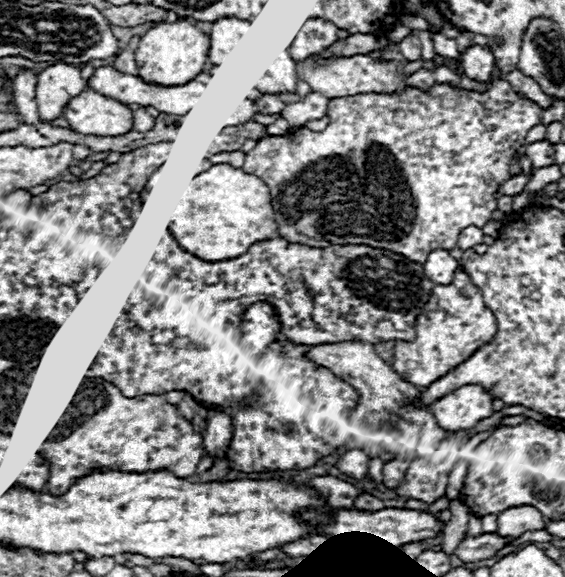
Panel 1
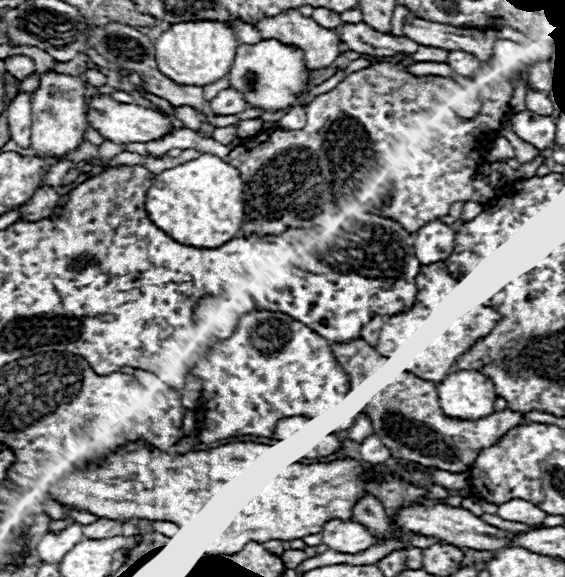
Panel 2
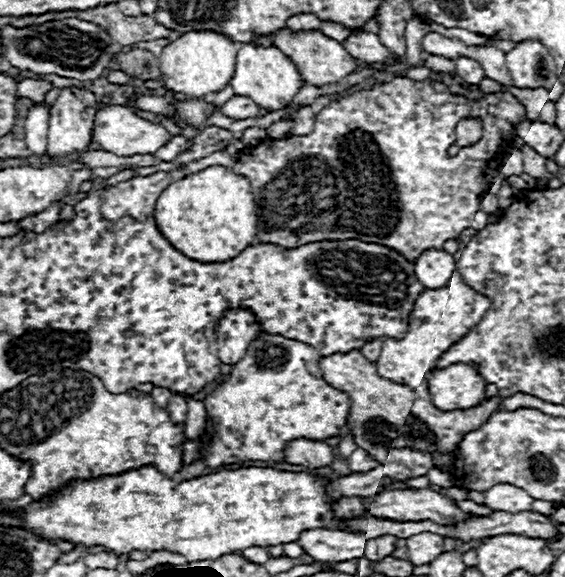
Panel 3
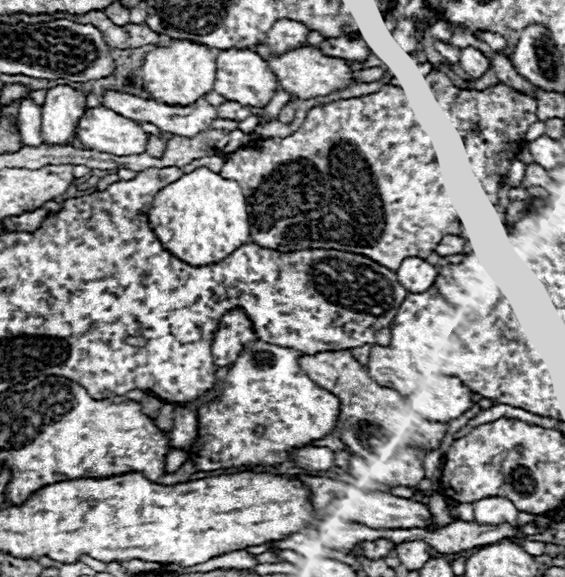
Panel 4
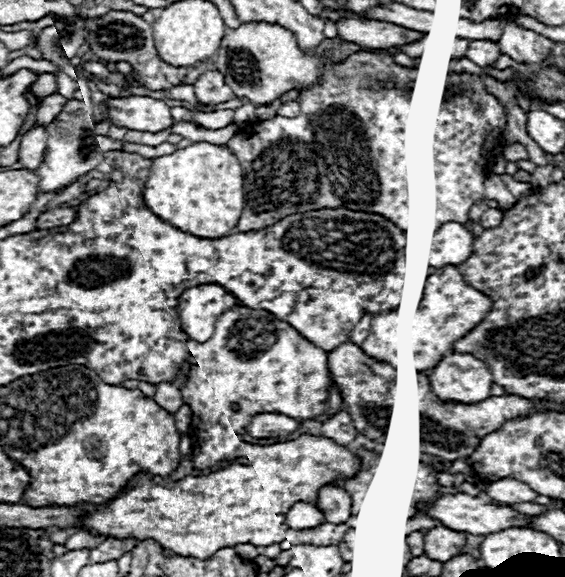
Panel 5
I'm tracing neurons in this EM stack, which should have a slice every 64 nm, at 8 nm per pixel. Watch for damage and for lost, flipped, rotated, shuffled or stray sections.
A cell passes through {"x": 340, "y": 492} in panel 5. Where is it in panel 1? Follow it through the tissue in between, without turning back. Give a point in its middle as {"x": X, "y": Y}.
{"x": 367, "y": 503}

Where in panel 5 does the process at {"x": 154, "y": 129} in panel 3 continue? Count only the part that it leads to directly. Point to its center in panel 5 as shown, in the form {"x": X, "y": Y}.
{"x": 136, "y": 113}

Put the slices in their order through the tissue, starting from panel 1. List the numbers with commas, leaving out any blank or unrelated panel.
1, 4, 3, 2, 5

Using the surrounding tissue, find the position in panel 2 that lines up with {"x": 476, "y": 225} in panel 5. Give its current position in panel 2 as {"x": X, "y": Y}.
{"x": 458, "y": 218}

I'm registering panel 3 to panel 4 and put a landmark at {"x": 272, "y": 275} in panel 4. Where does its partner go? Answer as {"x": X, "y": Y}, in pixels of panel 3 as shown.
{"x": 285, "y": 272}

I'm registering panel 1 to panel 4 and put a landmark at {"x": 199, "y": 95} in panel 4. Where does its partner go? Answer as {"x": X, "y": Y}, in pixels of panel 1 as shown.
{"x": 196, "y": 70}

